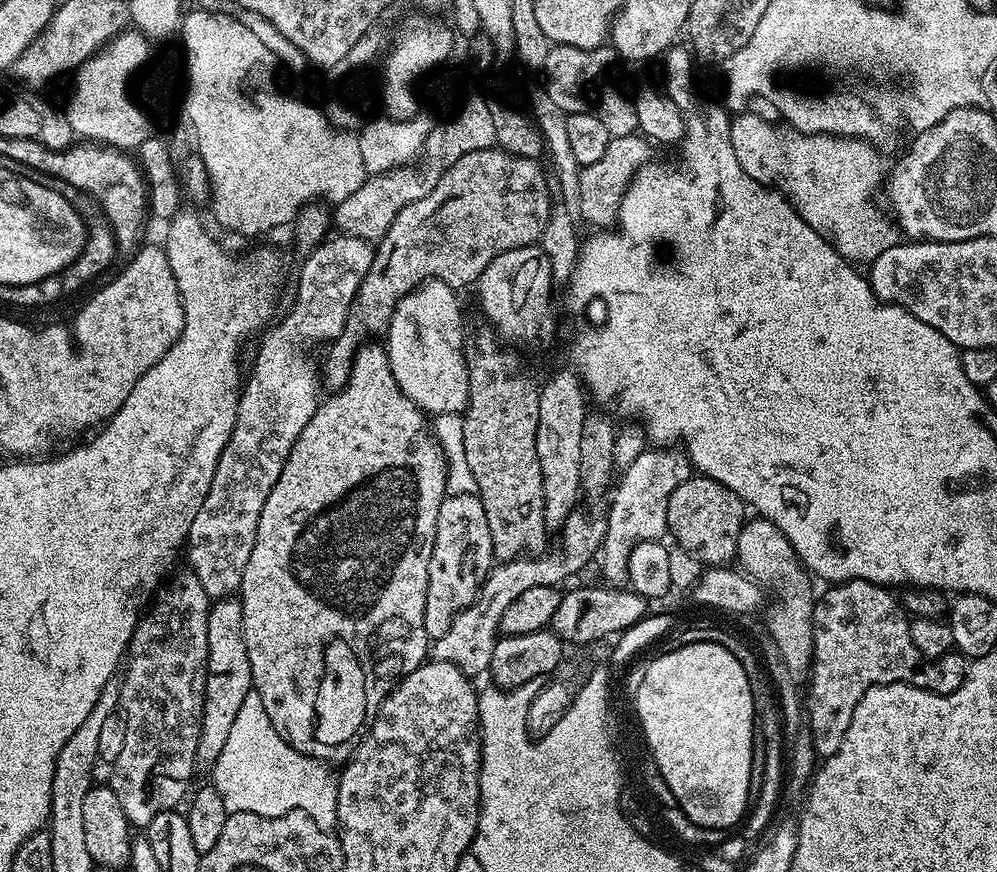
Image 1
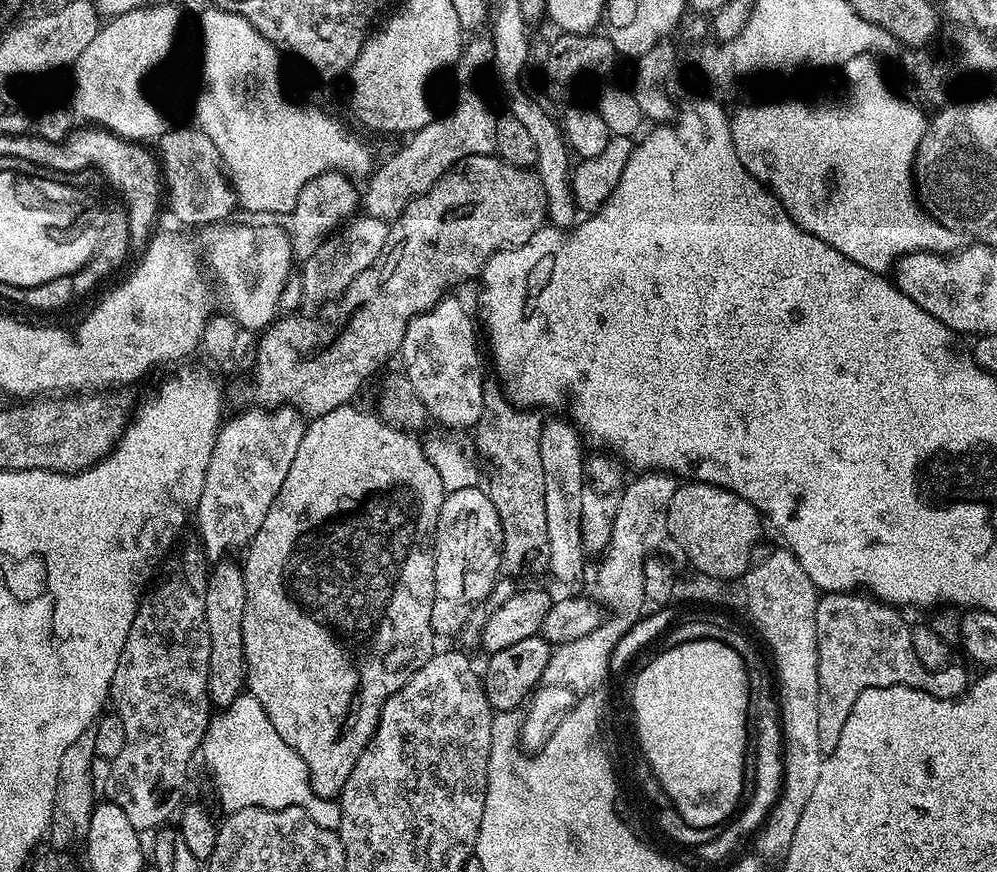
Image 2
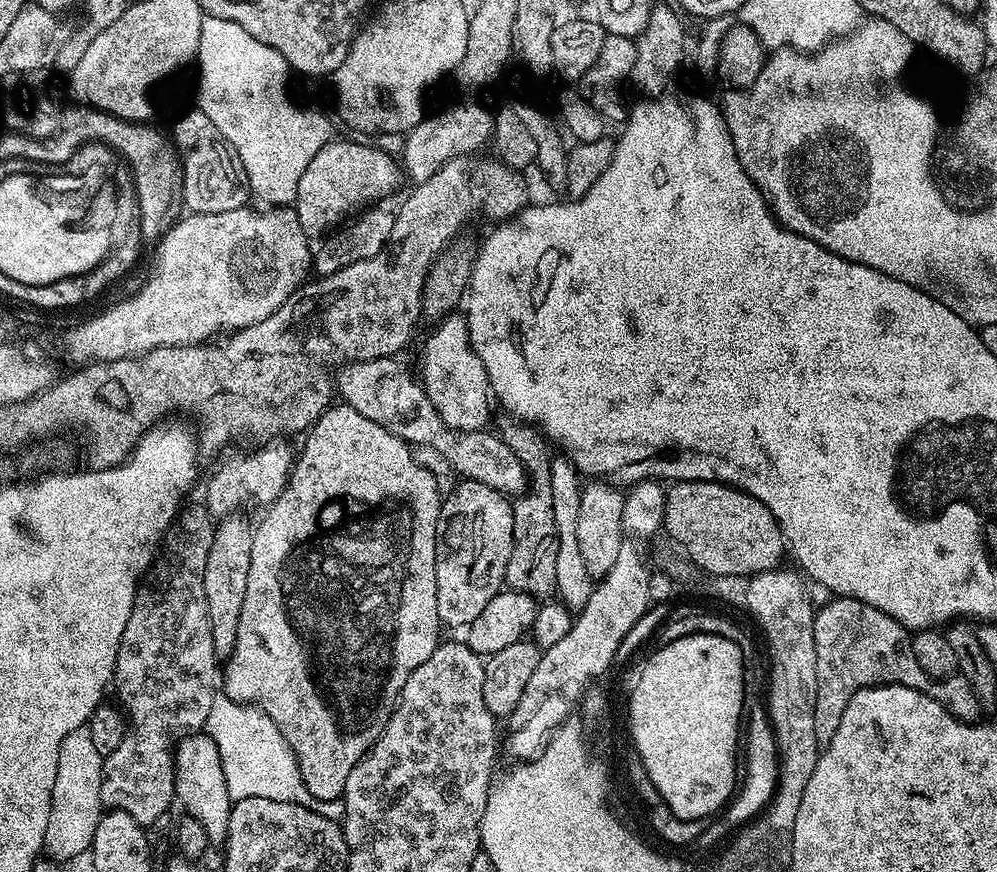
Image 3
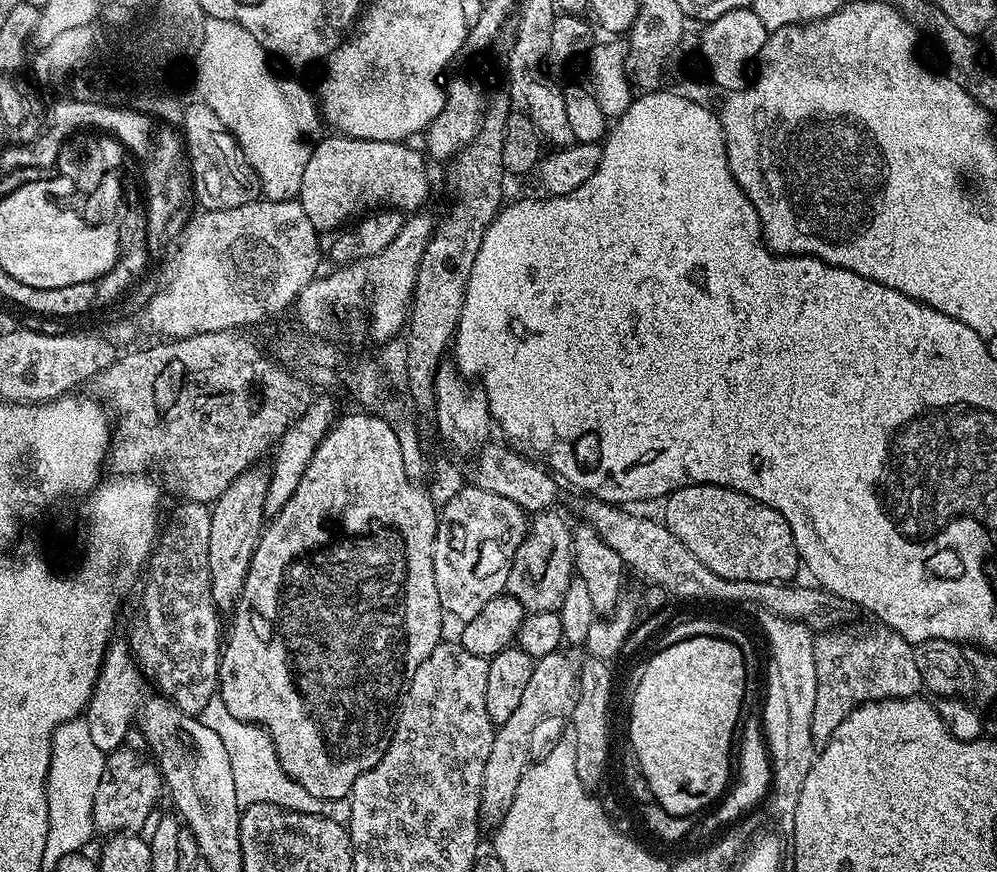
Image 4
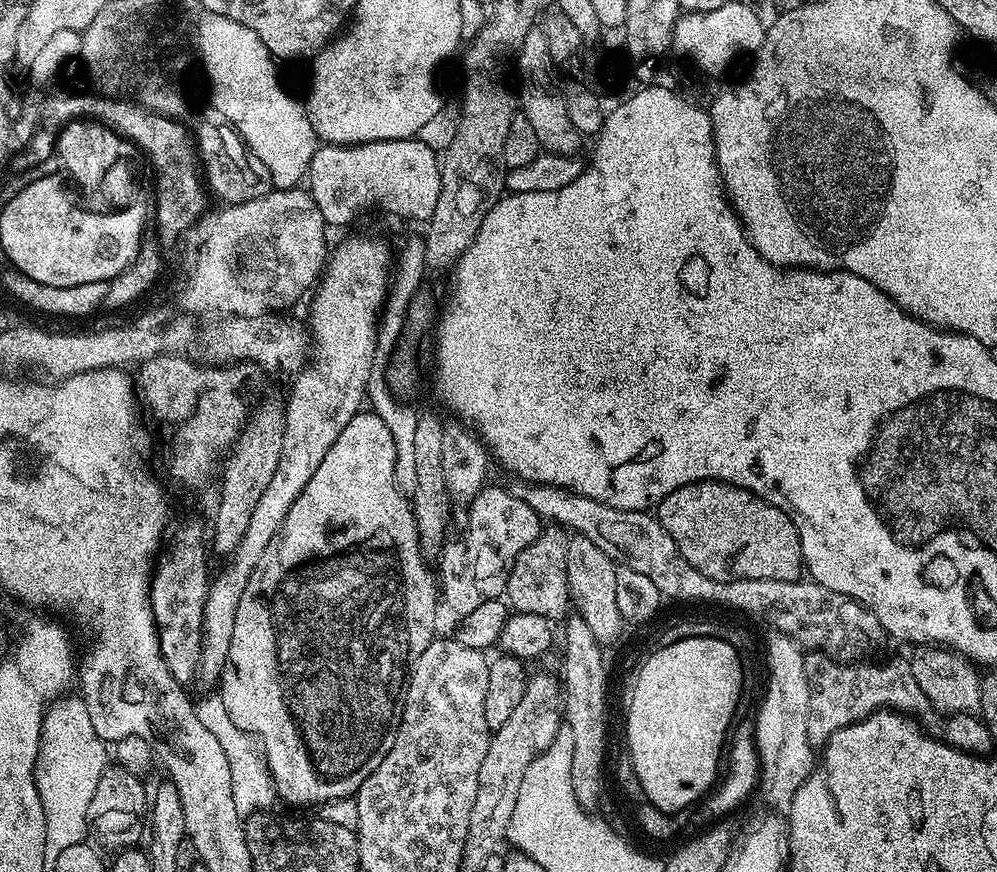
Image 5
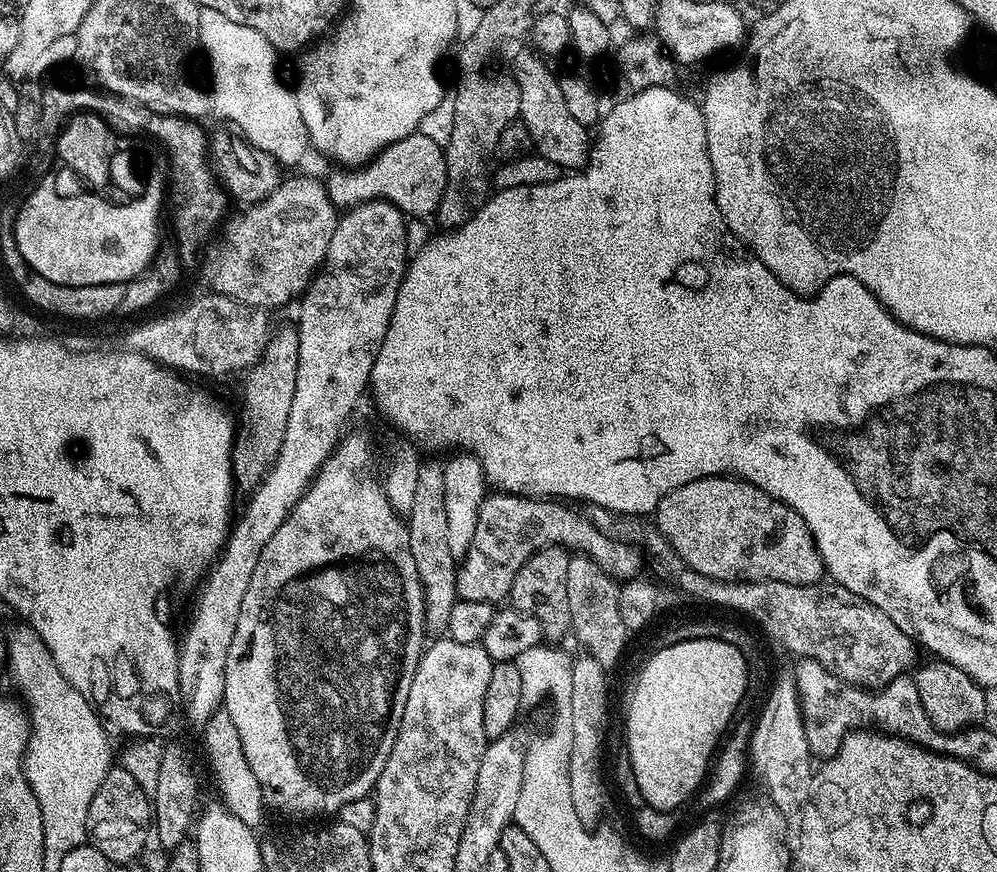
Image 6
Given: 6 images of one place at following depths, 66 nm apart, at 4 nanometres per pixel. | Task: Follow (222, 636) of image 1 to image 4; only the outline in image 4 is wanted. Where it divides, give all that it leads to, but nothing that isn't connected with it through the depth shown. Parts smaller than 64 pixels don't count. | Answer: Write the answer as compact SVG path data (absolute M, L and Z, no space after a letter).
M253 466L245 469L222 490L222 494L211 505L210 518L210 594L217 609L231 609L242 594L254 550L260 541L260 533L266 527L266 490L270 475L267 467Z

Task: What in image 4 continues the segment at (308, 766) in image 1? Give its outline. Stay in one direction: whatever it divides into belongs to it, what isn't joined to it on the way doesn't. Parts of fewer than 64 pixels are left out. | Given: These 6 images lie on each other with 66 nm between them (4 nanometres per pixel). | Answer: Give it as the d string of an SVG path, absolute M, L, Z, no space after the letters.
M219 694L212 697L210 705L210 723L222 738L222 746L226 746L226 754L230 754L230 771L234 774L234 790L238 802L242 806L270 802L283 808L289 808L302 814L318 814L322 818L330 818L334 822L347 825L350 818L350 802L348 796L342 798L314 798L286 770L282 770L282 762L278 762L278 754L274 750L274 742L265 728L259 724L251 724L245 720L234 718L230 710L226 710L226 702L222 702Z

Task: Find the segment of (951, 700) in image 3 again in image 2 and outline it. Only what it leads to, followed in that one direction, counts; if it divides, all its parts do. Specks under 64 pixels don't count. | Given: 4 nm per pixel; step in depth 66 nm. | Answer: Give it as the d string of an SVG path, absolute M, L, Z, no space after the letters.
M830 592L821 595L816 607L816 637L818 638L818 746L827 754L838 746L842 726L854 710L858 694L867 688L888 688L891 684L905 684L907 688L917 688L934 698L956 700L968 691L970 675L962 665L949 663L947 668L927 668L918 662L914 654L912 628L903 620L901 609L885 604L868 594L851 592Z

